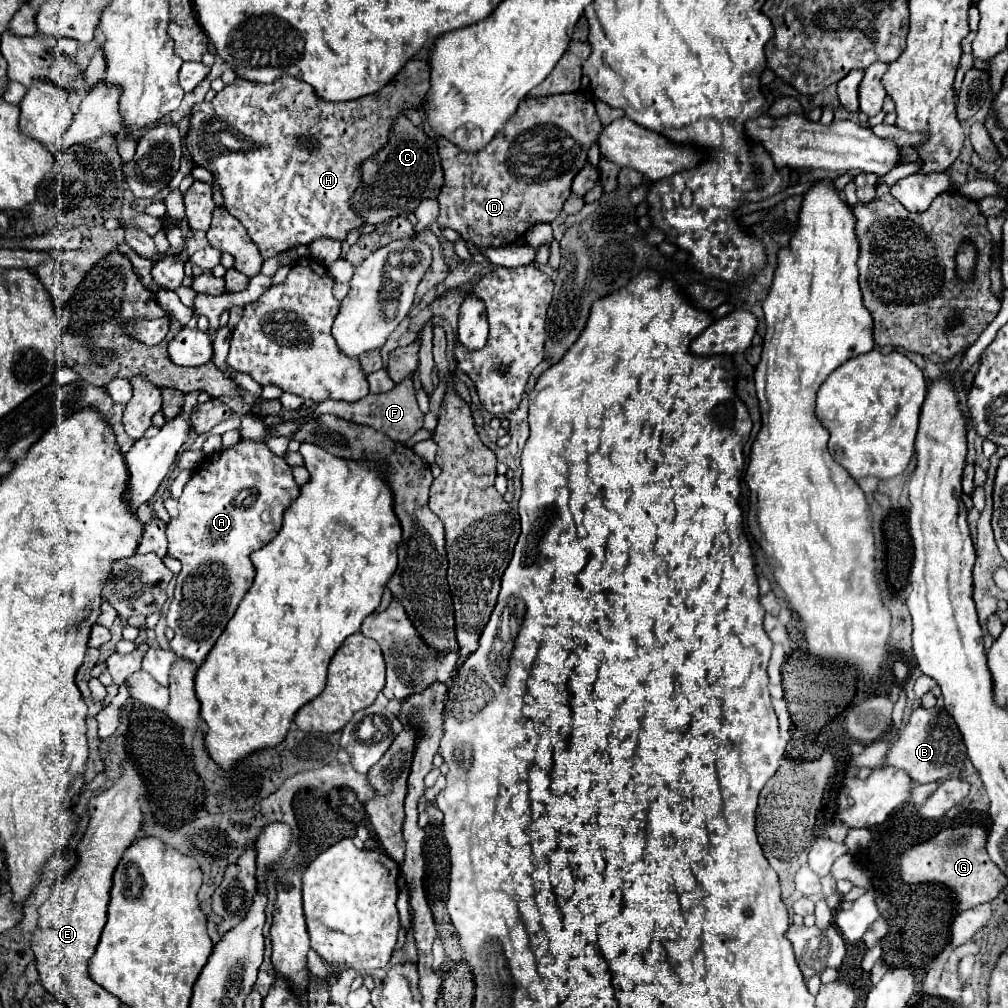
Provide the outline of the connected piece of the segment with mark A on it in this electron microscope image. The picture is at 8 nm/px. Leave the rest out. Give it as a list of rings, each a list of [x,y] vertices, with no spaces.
[[[240,441],[230,449],[218,451],[218,455],[212,455],[190,477],[182,497],[178,499],[180,513],[166,527],[168,553],[182,563],[182,571],[176,579],[178,583],[174,599],[168,609],[168,627],[176,631],[176,637],[170,641],[170,647],[178,657],[194,661],[196,665],[204,663],[208,651],[222,635],[226,623],[232,619],[238,603],[254,581],[256,571],[250,561],[250,555],[276,537],[282,527],[284,511],[298,495],[300,487],[294,485],[290,465],[282,457],[274,455],[266,447],[266,443],[260,441]]]

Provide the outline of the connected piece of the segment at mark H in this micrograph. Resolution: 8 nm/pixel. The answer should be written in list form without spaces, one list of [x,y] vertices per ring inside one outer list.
[[[426,59],[408,61],[392,85],[386,85],[380,93],[346,103],[324,101],[316,97],[308,83],[290,75],[282,75],[272,83],[238,77],[232,85],[216,93],[212,101],[202,101],[194,107],[188,149],[194,163],[212,173],[214,183],[222,191],[226,209],[242,221],[252,241],[258,245],[262,259],[268,261],[300,245],[310,245],[320,237],[346,241],[350,231],[364,227],[364,219],[354,211],[350,201],[360,185],[362,163],[386,147],[392,123],[400,113],[422,107],[428,89],[430,63]]]

